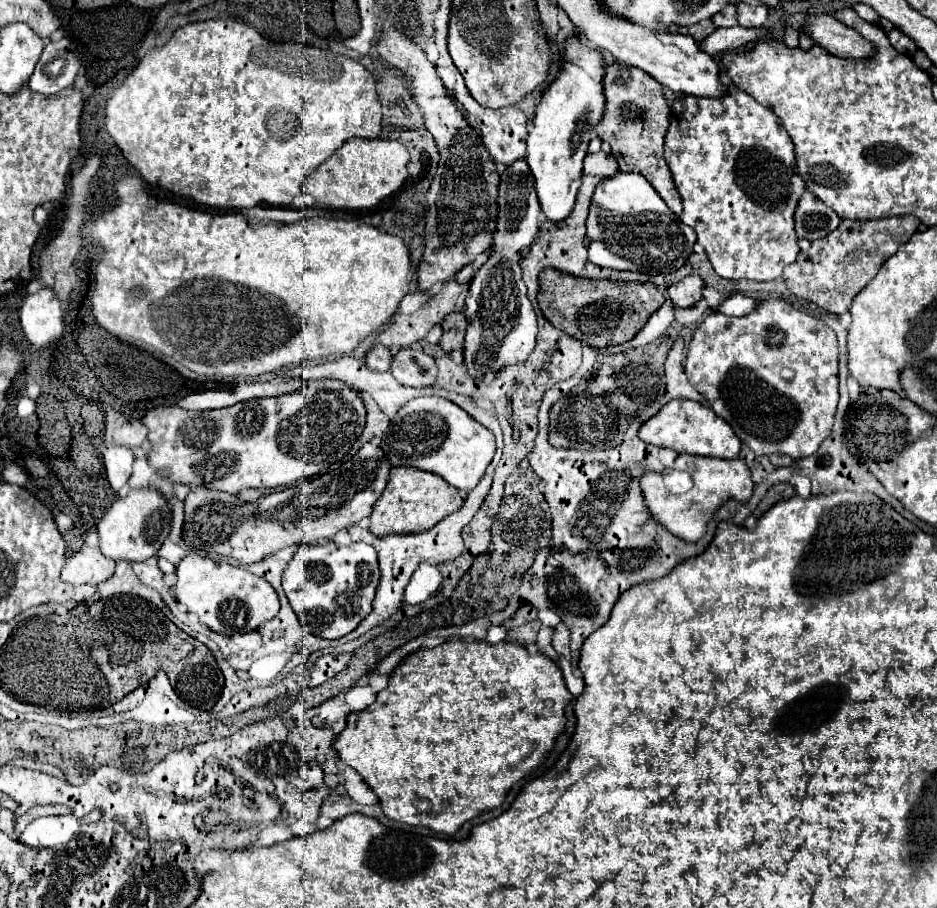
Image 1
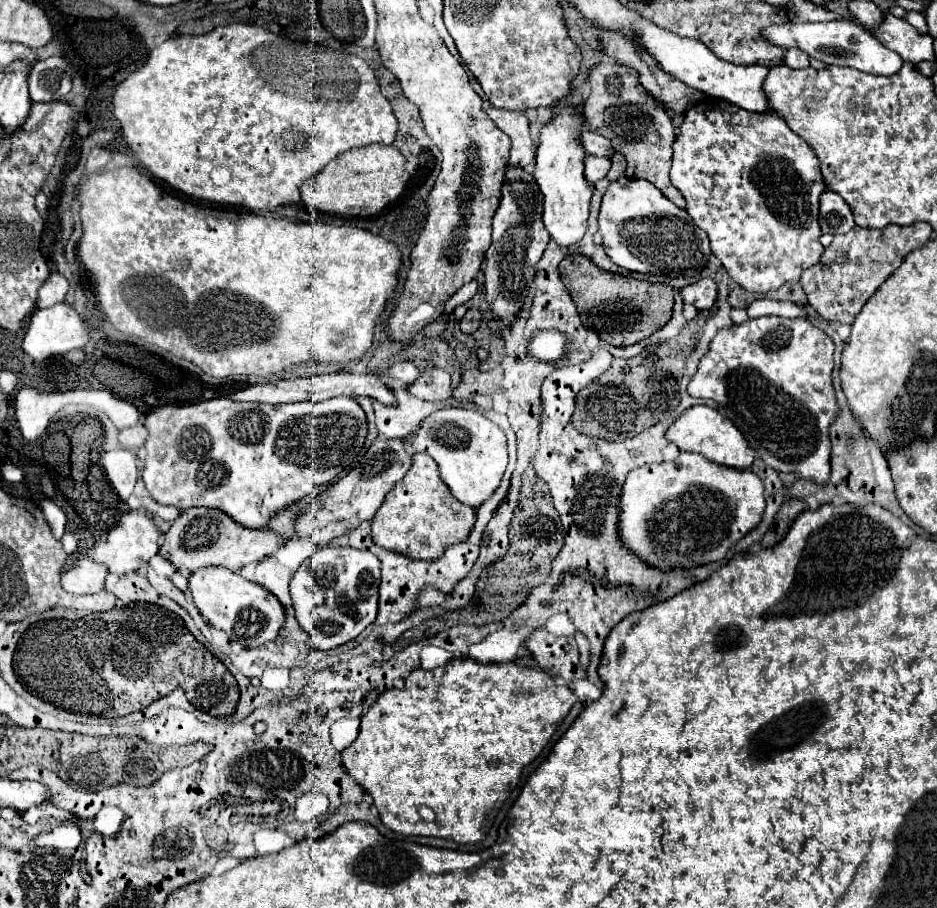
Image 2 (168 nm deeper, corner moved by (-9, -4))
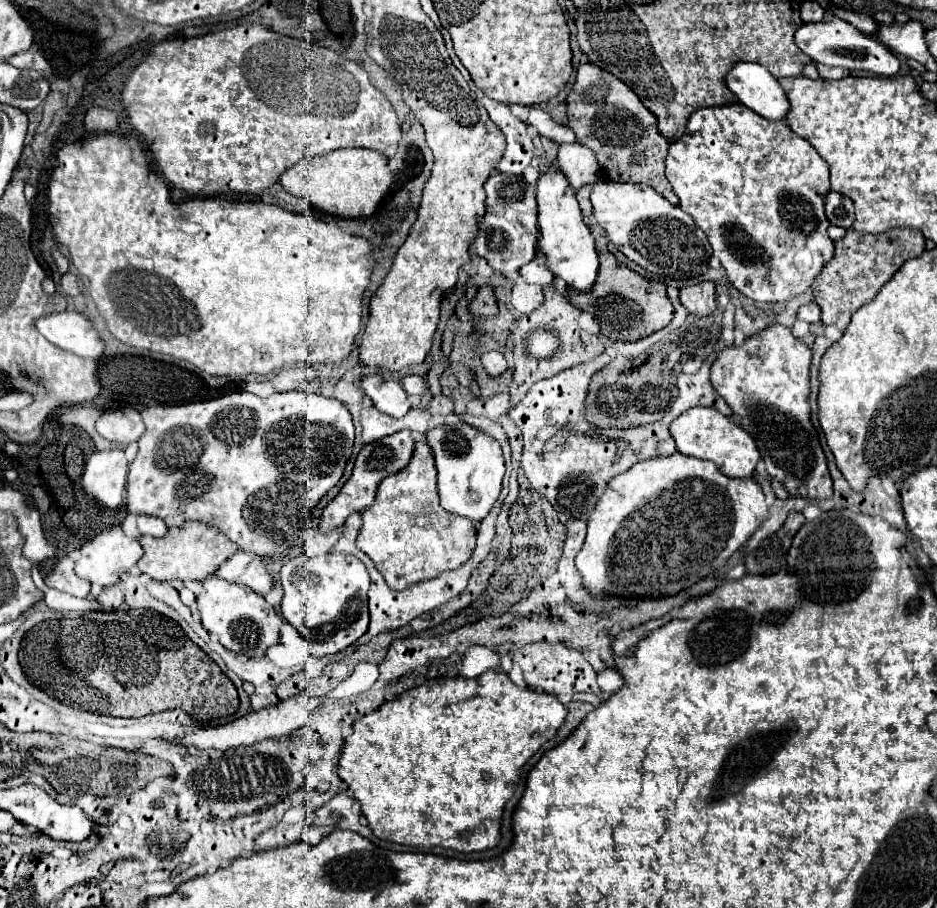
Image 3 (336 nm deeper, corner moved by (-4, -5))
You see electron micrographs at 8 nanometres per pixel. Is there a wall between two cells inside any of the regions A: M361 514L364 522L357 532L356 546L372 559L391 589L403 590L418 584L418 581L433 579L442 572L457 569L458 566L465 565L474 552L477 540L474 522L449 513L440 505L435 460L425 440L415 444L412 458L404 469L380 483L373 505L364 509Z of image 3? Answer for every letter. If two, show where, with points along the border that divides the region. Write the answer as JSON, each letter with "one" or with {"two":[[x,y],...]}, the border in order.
{"A":"one"}

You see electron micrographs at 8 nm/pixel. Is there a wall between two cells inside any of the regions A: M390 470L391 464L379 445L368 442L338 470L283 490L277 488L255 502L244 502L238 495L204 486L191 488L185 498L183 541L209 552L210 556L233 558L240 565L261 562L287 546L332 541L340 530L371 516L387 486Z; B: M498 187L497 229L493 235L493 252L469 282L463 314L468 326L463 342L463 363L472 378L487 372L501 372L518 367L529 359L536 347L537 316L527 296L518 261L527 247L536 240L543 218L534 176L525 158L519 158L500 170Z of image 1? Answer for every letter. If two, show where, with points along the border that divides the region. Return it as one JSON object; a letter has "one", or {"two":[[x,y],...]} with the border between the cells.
{"A":"one","B":"one"}

